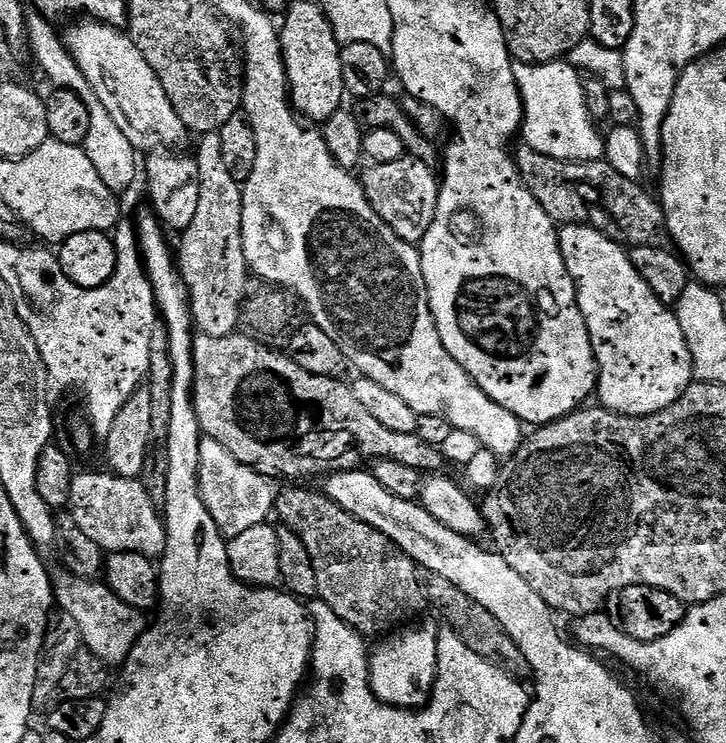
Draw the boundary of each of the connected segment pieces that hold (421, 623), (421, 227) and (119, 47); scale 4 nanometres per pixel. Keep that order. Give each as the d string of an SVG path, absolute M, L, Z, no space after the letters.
M425 618L387 633L371 649L368 681L381 703L405 710L418 710L427 704L436 683L437 642L442 630L437 619Z
M405 154L396 161L373 163L368 167L363 169L362 183L370 206L374 206L374 214L378 214L378 218L382 218L382 222L386 222L386 226L402 238L402 242L419 246L426 238L426 230L430 230L438 210L440 180L437 173L436 176L432 173L433 165Z
M84 18L76 23L80 22L81 24L74 25L69 32L66 32L68 52L74 58L74 62L78 62L78 70L86 74L86 82L90 82L98 102L106 106L106 111L109 112L110 118L114 118L122 134L126 134L126 138L130 138L132 145L144 154L157 151L159 148L179 149L180 143L186 138L189 139L188 128L182 122L182 118L178 118L174 106L170 106L170 98L166 98L166 90L162 90L162 82L158 82L158 74L150 70L150 62L142 58L142 50L138 50L131 35L127 31L111 28L109 24L103 24L101 20Z

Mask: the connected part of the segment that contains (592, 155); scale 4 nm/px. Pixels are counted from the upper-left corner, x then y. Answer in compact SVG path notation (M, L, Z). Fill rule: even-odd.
M594 39L583 40L570 50L567 62L555 64L517 64L513 63L514 78L520 87L520 97L524 103L524 123L522 140L538 154L546 154L555 160L573 160L574 162L590 162L598 160L604 154L604 136L599 132L597 121L593 120L590 110L586 110L586 94L582 90L582 76L597 76L606 82L609 92L623 92L626 89L626 66L621 49L607 48Z

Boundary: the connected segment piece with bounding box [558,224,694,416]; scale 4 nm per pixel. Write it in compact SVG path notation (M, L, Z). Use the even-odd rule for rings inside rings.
M566 224L559 229L560 249L566 270L576 287L576 301L584 315L586 330L590 334L598 369L599 407L617 412L619 416L649 416L666 410L694 382L694 369L690 346L682 334L676 313L662 303L642 282L642 274L634 270L628 252L617 241L603 236L588 224Z

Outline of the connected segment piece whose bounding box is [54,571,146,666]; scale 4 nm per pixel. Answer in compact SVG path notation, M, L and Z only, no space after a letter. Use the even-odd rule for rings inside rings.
M68 572L62 573L60 577L57 575L54 580L54 600L59 611L70 614L70 618L78 622L80 639L87 651L97 656L103 664L123 665L124 659L135 646L136 639L144 633L145 613L130 607L129 604L123 604L108 589L107 584Z

